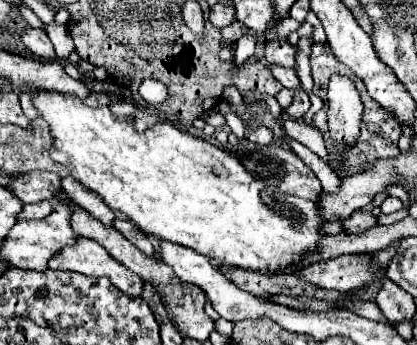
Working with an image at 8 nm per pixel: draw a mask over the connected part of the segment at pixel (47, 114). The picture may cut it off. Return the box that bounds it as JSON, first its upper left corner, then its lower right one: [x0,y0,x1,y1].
[28,90,324,270]

